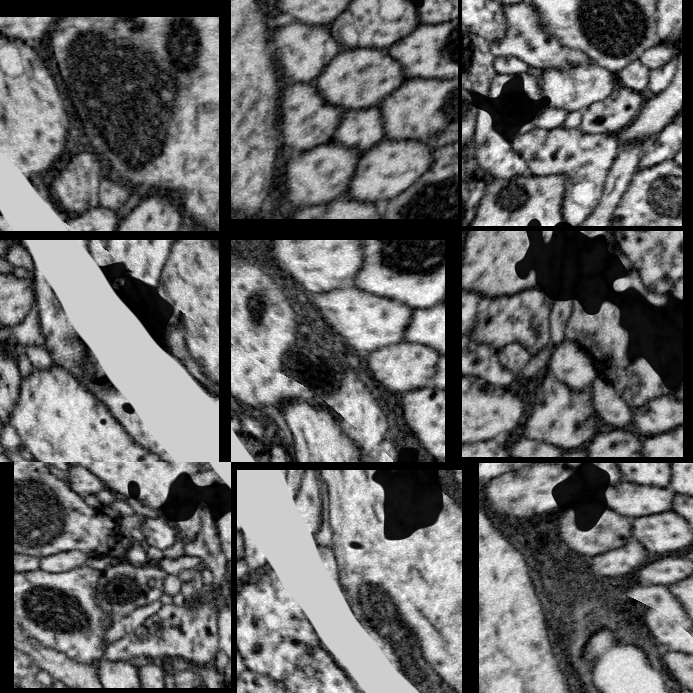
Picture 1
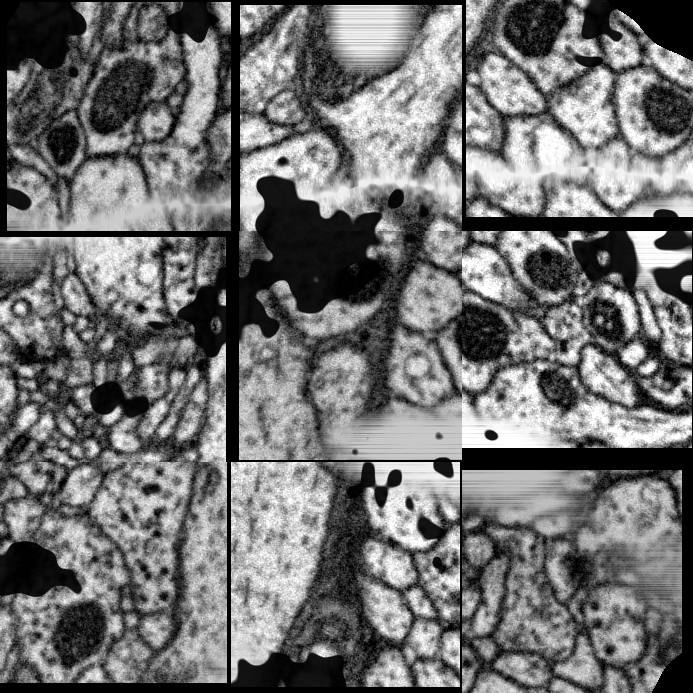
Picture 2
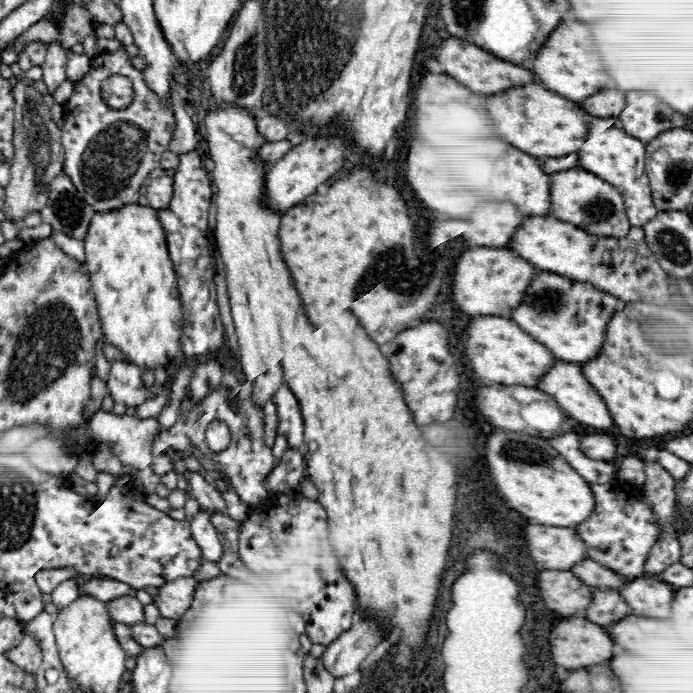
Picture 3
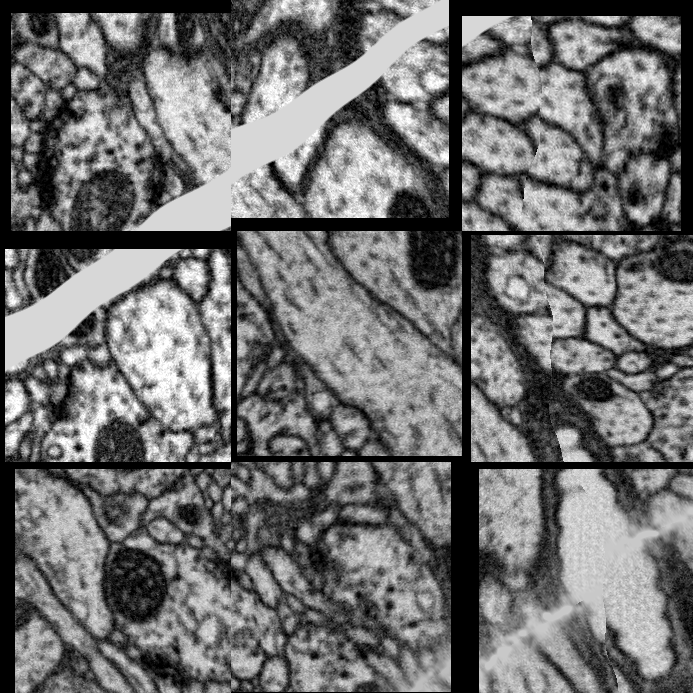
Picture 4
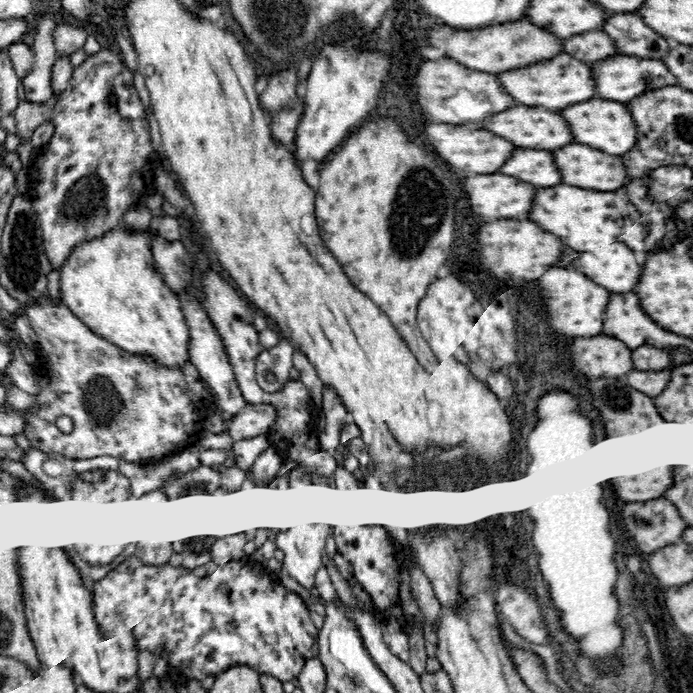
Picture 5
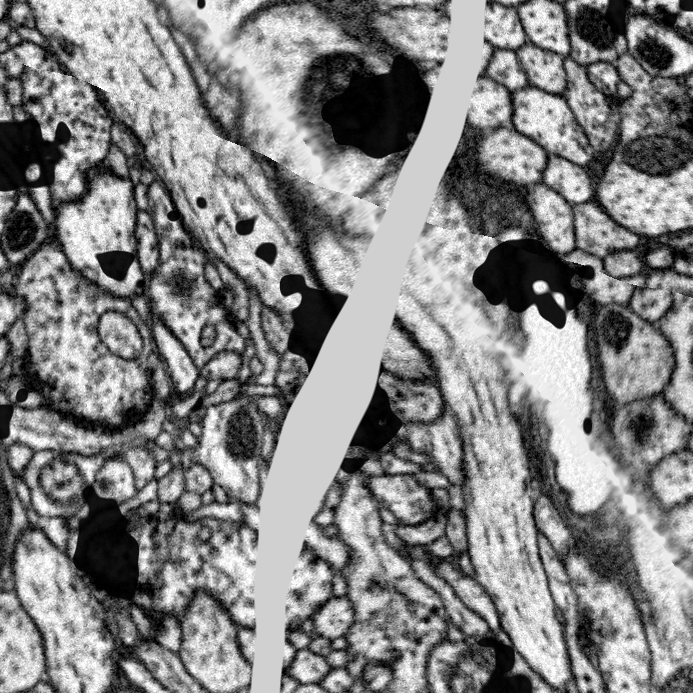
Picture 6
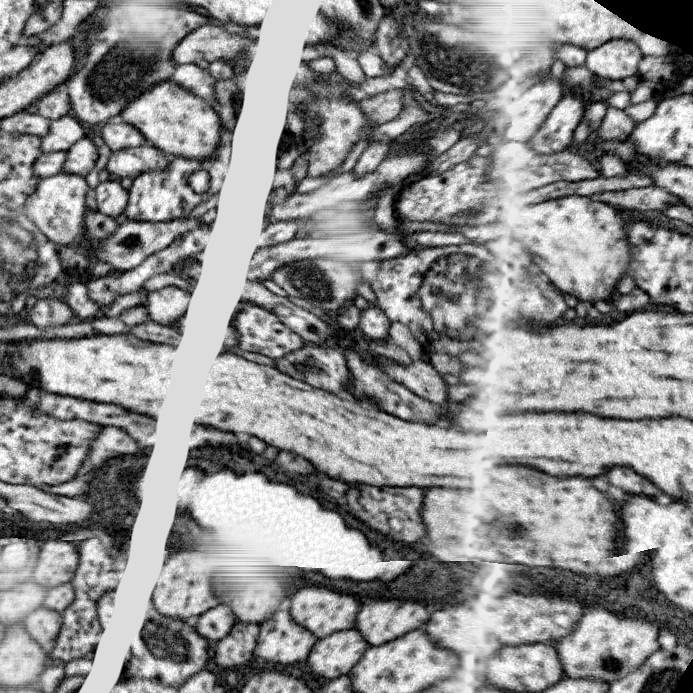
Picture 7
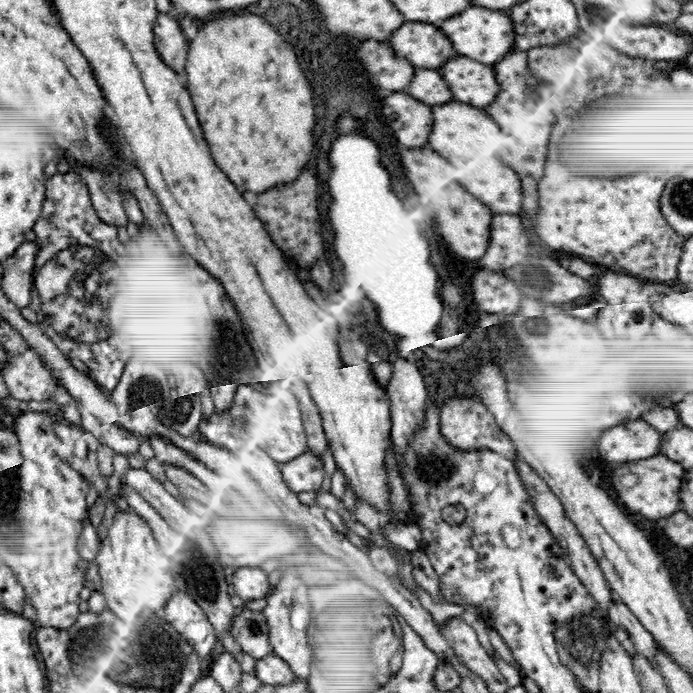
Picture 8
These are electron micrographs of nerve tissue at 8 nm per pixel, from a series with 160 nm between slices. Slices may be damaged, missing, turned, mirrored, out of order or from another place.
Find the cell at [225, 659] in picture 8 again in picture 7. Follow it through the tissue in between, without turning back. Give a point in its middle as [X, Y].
[22, 123]

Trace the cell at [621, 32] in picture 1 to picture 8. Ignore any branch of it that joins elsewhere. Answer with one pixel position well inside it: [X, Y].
[607, 8]

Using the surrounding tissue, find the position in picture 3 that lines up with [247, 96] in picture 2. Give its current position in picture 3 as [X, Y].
[218, 143]

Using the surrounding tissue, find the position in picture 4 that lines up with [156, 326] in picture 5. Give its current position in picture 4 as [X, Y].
[178, 352]

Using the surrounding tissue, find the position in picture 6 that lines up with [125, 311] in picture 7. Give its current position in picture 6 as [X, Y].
[444, 542]

